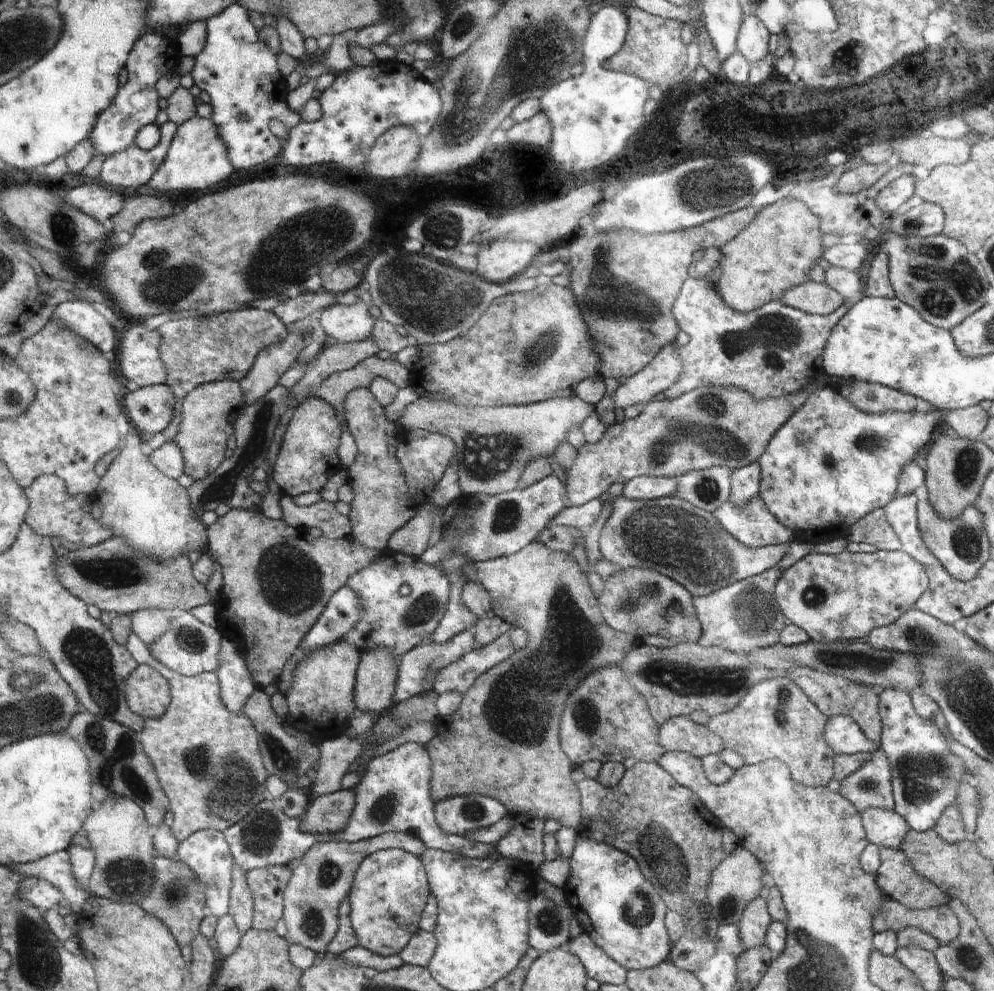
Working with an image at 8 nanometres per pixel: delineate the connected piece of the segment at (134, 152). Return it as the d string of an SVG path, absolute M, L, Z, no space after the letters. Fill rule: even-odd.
M169 120L160 126L161 140L153 149L140 148L136 142L117 155L107 157L102 168L101 180L115 190L130 188L150 188L150 180L157 175L162 164L166 163L179 124Z

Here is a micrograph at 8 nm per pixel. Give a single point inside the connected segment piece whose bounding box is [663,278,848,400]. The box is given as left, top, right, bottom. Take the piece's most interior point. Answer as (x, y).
(774, 351)

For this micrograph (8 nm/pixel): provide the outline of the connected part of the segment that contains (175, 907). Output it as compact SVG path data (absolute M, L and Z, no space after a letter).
M158 854L157 859L154 860L154 864L158 868L158 880L154 881L153 891L146 898L146 902L142 902L139 905L145 908L146 912L155 914L160 920L166 920L166 924L170 924L170 930L174 932L174 936L177 936L178 942L180 942L182 950L185 953L186 960L189 960L190 966L192 966L192 960L194 960L193 944L201 934L201 926L205 918L204 910L207 910L208 907L206 886L202 884L202 880L198 878L196 871L180 858L170 858Z

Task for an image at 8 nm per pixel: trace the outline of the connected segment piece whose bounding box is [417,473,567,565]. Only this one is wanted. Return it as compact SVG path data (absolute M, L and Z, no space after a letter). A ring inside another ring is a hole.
M552 473L546 478L538 480L528 488L503 492L500 494L476 494L476 496L460 496L462 504L470 508L470 516L474 516L472 532L468 534L456 534L458 540L444 542L440 539L434 546L427 548L417 557L427 565L438 565L440 560L450 554L452 550L458 550L464 556L470 556L473 563L487 561L498 557L516 555L522 548L537 540L537 536L553 524L553 520L566 508L564 503L564 493L566 488L558 477Z

